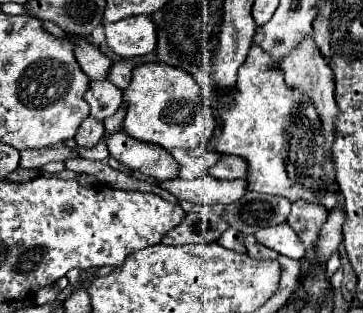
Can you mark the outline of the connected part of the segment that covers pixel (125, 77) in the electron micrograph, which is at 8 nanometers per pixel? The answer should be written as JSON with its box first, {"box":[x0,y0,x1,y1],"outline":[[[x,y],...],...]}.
{"box":[109,61,133,91],"outline":[[[131,61],[113,63],[113,65],[111,65],[111,77],[109,77],[109,81],[123,91],[123,89],[127,89],[129,83],[131,83],[131,71],[133,71],[133,63],[131,63]]]}

